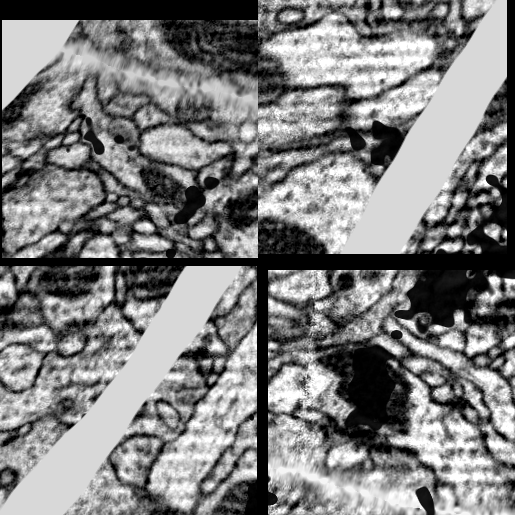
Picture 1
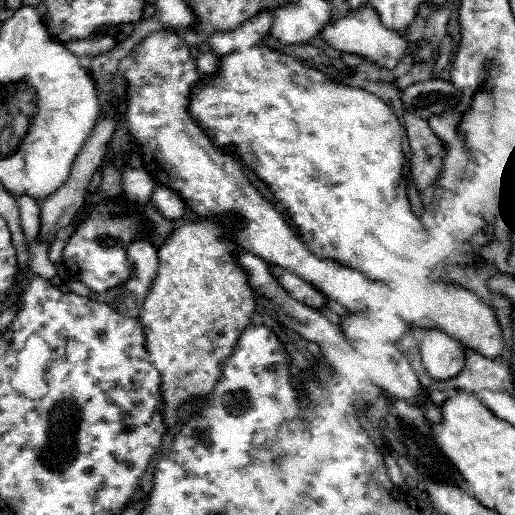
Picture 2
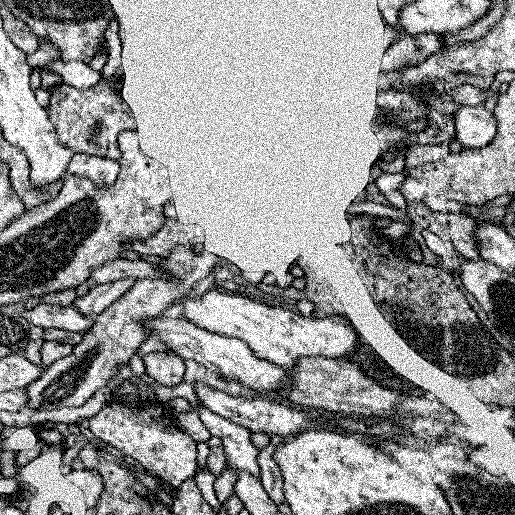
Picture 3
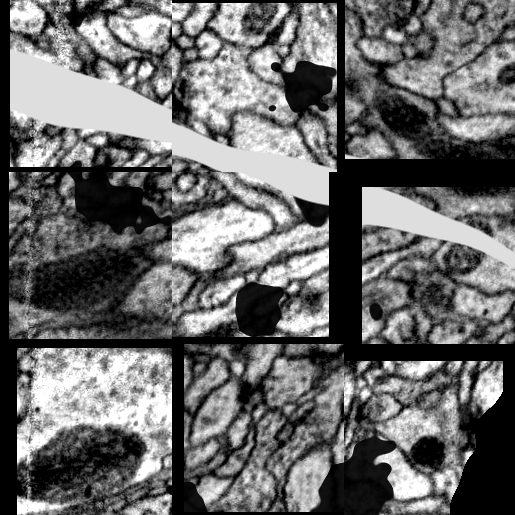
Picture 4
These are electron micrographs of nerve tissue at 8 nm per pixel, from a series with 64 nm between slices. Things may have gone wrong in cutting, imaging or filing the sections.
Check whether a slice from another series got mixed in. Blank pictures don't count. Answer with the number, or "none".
2

